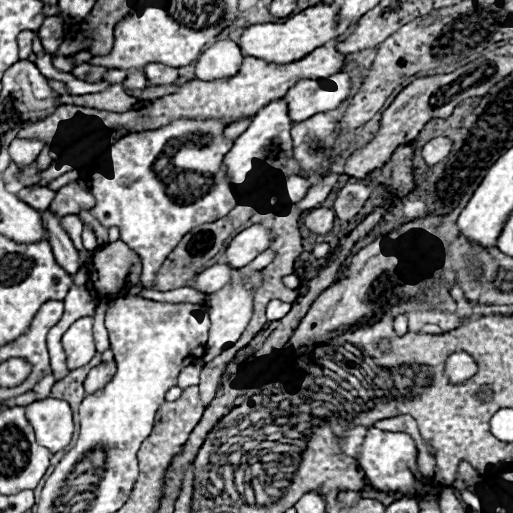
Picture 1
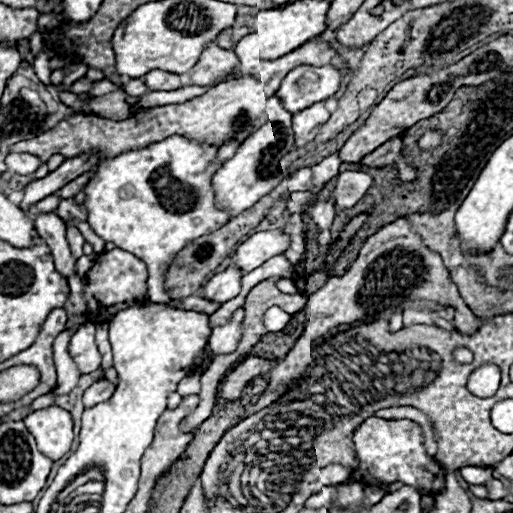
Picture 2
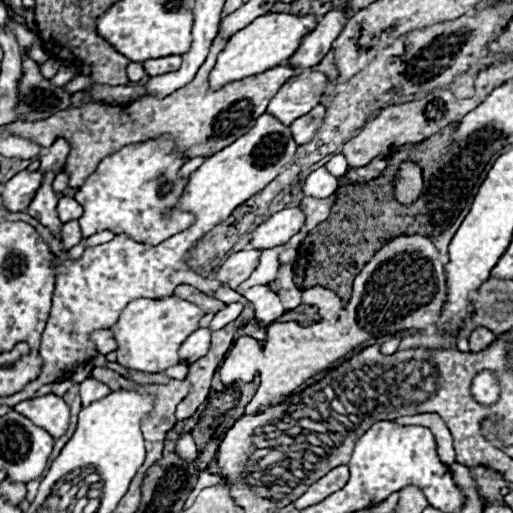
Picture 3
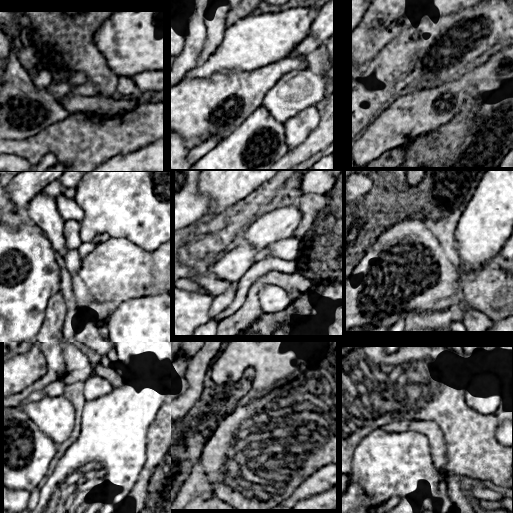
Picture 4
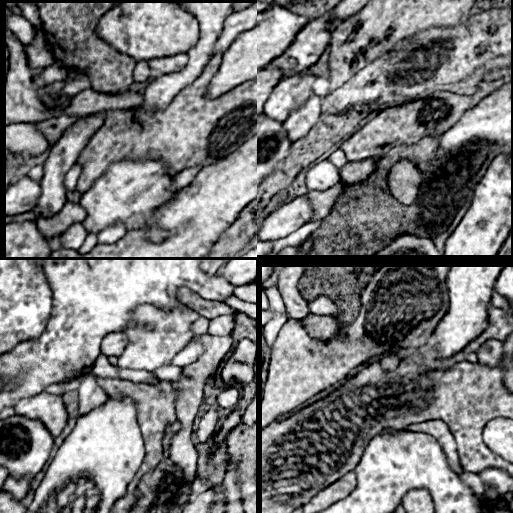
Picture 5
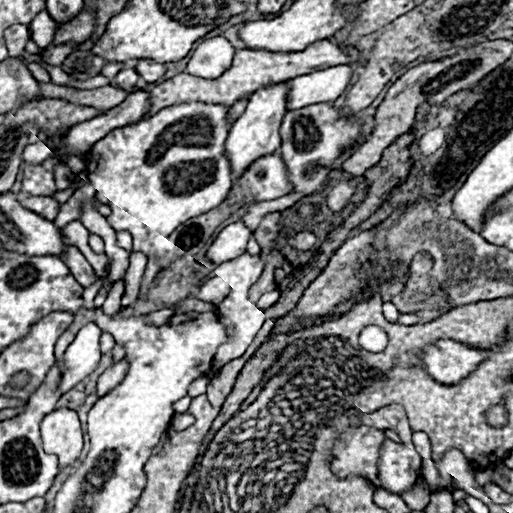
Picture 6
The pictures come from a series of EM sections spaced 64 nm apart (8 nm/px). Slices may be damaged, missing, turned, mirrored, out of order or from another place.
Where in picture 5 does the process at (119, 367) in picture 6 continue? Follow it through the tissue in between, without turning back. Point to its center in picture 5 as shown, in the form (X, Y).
(92, 396)

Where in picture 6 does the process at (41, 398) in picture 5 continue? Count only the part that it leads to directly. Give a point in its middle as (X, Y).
(62, 430)

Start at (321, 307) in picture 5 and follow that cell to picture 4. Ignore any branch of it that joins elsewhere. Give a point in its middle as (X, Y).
(407, 271)

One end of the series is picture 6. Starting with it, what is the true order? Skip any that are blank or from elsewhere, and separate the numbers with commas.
6, 1, 2, 4, 3, 5

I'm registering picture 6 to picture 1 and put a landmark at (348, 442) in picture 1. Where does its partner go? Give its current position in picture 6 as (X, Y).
(358, 449)

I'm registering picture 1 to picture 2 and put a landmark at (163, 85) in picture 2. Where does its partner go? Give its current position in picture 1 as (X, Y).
(162, 75)

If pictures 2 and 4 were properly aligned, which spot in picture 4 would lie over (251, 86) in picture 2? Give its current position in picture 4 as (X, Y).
(241, 73)

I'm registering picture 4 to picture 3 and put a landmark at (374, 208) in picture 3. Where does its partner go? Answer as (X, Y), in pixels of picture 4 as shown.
(377, 196)

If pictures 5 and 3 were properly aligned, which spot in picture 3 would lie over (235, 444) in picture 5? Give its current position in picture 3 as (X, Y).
(236, 441)

